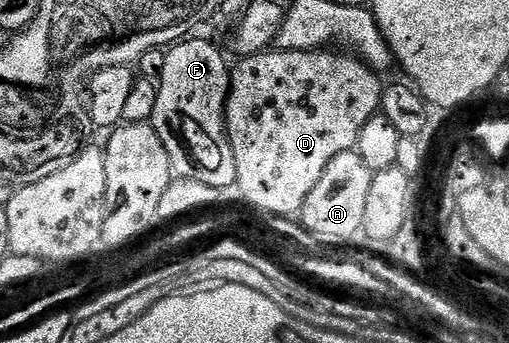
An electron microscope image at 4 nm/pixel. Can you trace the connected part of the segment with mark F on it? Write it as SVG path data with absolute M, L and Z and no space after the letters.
M188 37L166 51L165 68L157 81L157 108L150 124L177 163L178 177L199 180L227 192L239 180L237 160L227 135L227 93L231 91L232 67L227 66L213 43L199 37Z

